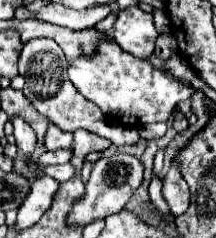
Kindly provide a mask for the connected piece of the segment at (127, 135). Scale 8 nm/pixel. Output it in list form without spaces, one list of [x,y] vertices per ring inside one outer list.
[[[49,38],[29,40],[23,46],[23,52],[19,56],[19,74],[25,78],[25,88],[23,88],[25,96],[31,100],[31,104],[43,116],[47,116],[61,130],[73,132],[77,128],[85,128],[89,132],[95,132],[99,136],[109,138],[115,146],[139,142],[141,136],[139,136],[139,132],[135,128],[109,126],[105,122],[105,118],[103,118],[103,112],[99,112],[99,108],[95,108],[95,104],[91,104],[85,96],[81,96],[81,92],[71,84],[71,80],[67,80],[65,54],[53,40],[49,40]]]

